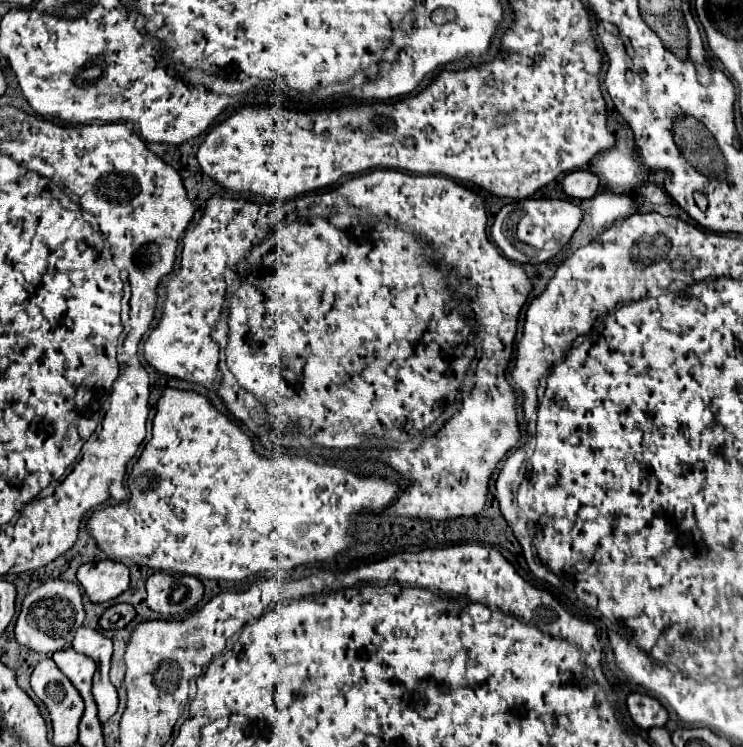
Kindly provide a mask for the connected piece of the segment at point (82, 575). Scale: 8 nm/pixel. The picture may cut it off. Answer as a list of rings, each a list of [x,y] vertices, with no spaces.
[[[108,559],[82,565],[76,577],[92,603],[110,601],[120,593],[124,593],[130,585],[128,567],[124,563],[108,561]]]

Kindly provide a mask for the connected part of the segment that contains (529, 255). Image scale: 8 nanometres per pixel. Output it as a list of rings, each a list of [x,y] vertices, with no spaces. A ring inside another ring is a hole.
[[[524,199],[518,203],[504,205],[496,215],[492,225],[492,239],[498,249],[516,263],[544,263],[558,255],[558,251],[570,241],[572,233],[578,229],[582,211],[572,201],[562,199]]]

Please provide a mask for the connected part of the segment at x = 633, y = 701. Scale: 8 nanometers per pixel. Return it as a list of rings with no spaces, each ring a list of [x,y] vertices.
[[[632,693],[628,697],[626,705],[628,705],[628,713],[630,713],[632,721],[644,731],[648,731],[652,727],[664,727],[664,723],[668,721],[666,709],[660,705],[658,699],[650,697],[650,695]]]

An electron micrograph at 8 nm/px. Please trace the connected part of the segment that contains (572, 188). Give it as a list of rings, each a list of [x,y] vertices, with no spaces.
[[[572,171],[562,183],[562,191],[570,199],[590,199],[598,189],[598,177],[590,171]]]

